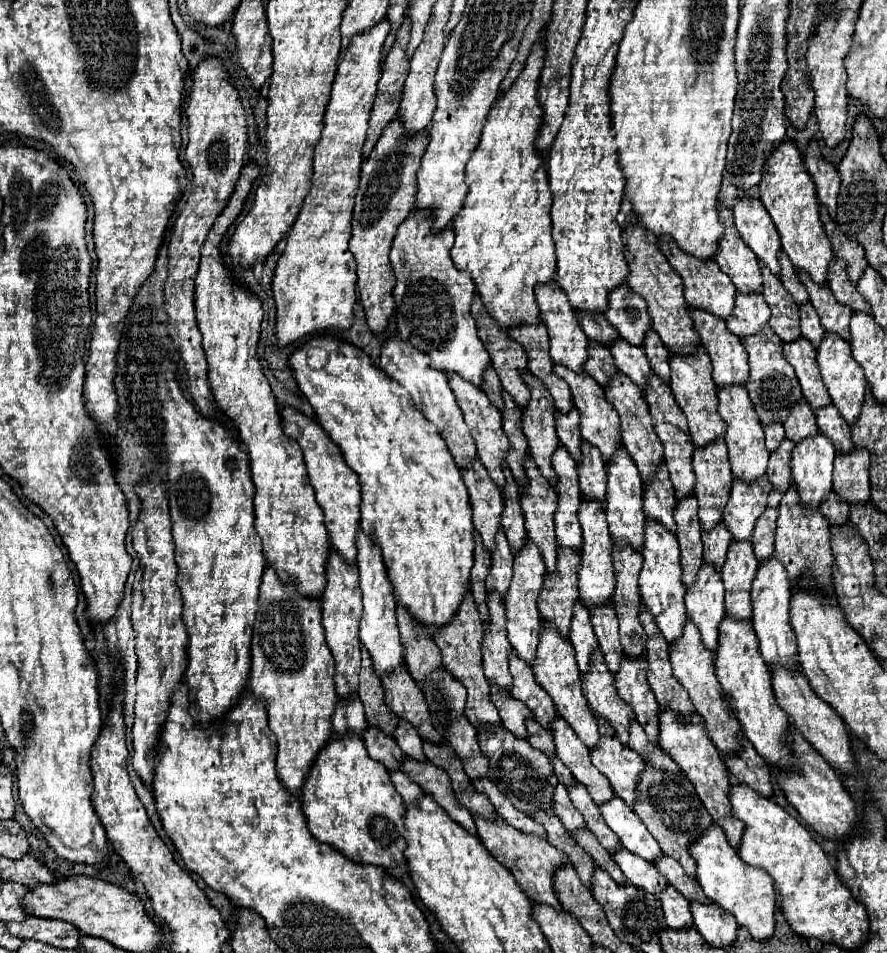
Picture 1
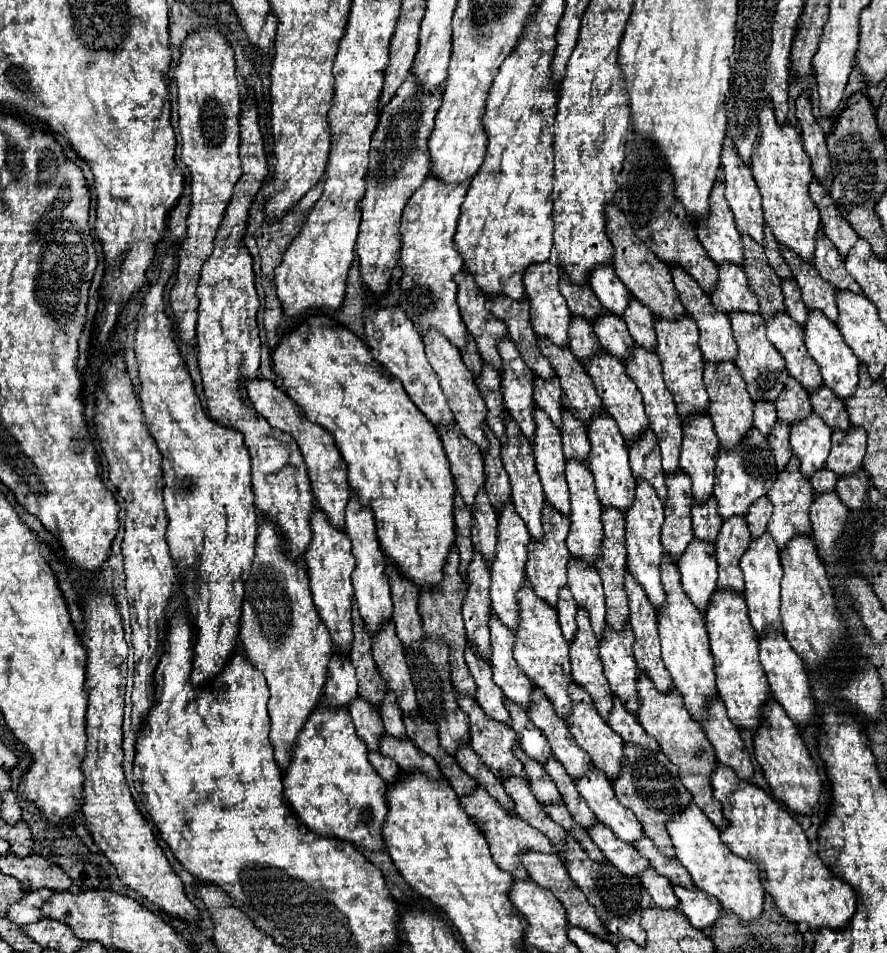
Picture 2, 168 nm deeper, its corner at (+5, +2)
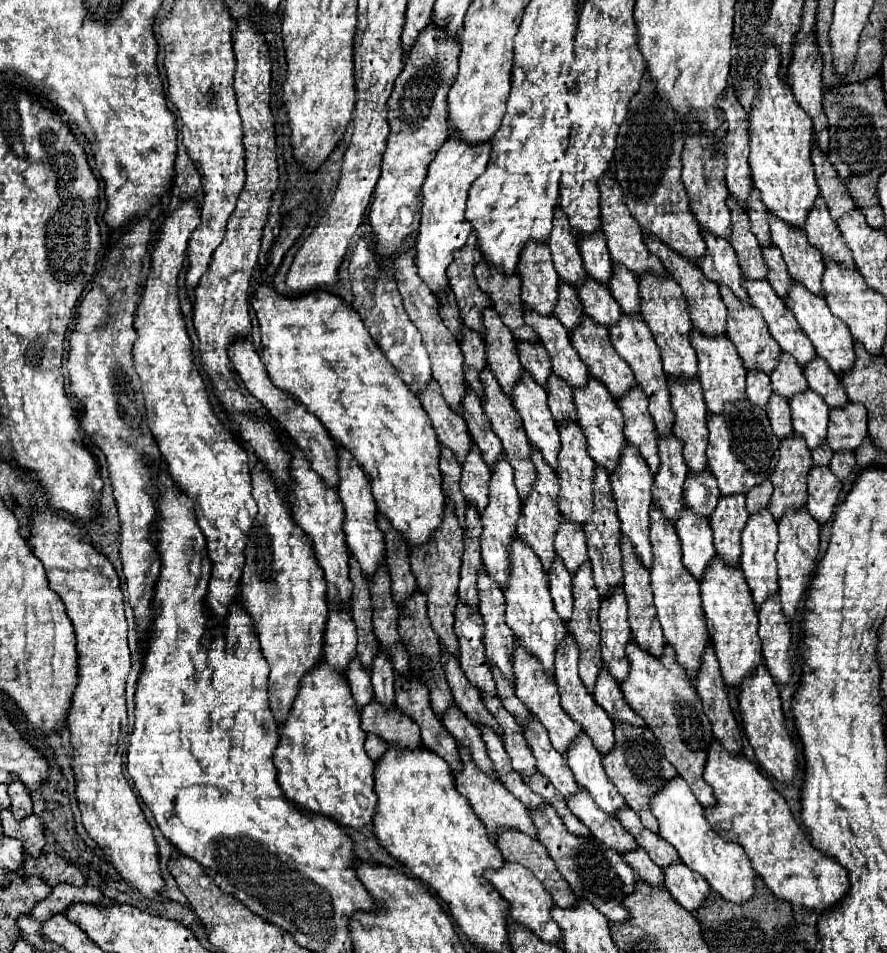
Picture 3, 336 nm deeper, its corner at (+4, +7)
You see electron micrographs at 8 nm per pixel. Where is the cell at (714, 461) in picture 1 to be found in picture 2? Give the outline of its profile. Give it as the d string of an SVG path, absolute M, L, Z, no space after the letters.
M708 414L696 416L684 424L684 442L680 452L680 468L692 478L694 502L704 504L712 498L714 466L720 444Z

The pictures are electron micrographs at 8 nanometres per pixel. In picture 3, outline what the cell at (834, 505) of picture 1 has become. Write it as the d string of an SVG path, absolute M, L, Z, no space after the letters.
M821 443L821 447L815 447L811 451L811 457L813 457L813 463L827 465L831 461L831 457L833 457L833 451L831 451L831 447L827 443Z

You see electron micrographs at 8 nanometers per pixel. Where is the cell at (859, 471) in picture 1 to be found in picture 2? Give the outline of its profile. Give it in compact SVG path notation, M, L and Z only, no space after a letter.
M850 428L846 432L832 434L832 450L826 460L826 468L836 476L850 476L860 472L866 454L866 432L864 428Z

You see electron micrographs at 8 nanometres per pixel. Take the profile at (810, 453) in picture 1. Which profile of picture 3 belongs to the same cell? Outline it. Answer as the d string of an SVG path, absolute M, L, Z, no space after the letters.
M805 389L801 395L793 395L789 399L793 431L801 433L807 441L809 449L815 449L825 441L829 407L823 397L811 389Z

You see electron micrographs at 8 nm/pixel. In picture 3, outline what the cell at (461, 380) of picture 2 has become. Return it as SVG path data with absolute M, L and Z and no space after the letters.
M409 249L405 253L401 253L397 259L395 259L395 279L397 279L397 287L399 287L399 293L401 293L401 299L403 299L403 307L409 315L409 319L413 321L413 325L419 329L419 333L423 335L423 345L427 347L429 351L429 357L431 357L431 371L433 371L433 379L437 379L437 383L441 385L441 391L443 391L443 397L447 401L447 405L461 413L459 411L459 405L461 405L461 399L465 395L465 377L463 377L463 353L461 353L461 347L459 347L459 341L449 333L449 329L443 325L441 317L439 317L439 311L437 311L437 299L435 299L435 293L425 285L425 281L417 275L417 265L415 265L415 257L417 257L417 251L415 249Z

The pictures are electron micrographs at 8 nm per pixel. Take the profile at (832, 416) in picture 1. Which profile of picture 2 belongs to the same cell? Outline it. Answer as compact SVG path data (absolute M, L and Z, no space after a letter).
M820 386L816 392L810 394L812 410L832 428L832 430L848 430L850 420L846 414L844 402L826 386Z

